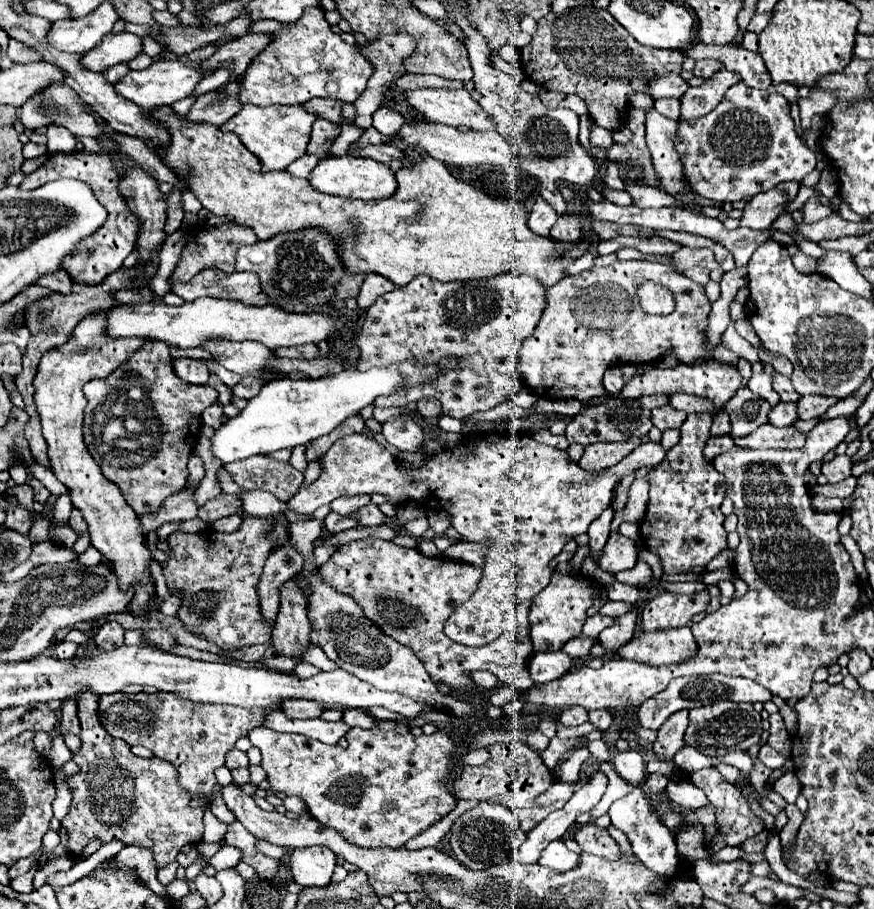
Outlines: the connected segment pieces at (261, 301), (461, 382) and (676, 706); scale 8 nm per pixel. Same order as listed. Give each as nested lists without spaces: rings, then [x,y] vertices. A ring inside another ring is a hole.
[[[207,269],[197,273],[189,283],[181,283],[181,287],[173,287],[173,293],[183,301],[195,301],[199,297],[219,297],[219,299],[235,299],[249,307],[267,305],[265,293],[257,283],[257,275],[253,273],[231,273],[225,275],[217,269]]]
[[[515,273],[473,283],[441,283],[427,275],[419,275],[405,287],[381,295],[367,309],[359,333],[359,371],[411,357],[433,359],[435,363],[441,355],[461,355],[465,357],[465,363],[461,363],[459,371],[445,371],[445,375],[441,375],[437,383],[429,383],[429,387],[397,391],[397,395],[377,399],[373,405],[407,407],[411,401],[435,397],[443,405],[443,415],[461,421],[477,411],[495,407],[527,387],[521,375],[517,375],[515,361],[521,343],[533,333],[543,307],[543,285],[531,277]]]
[[[713,673],[713,675],[695,675],[695,677],[679,677],[669,683],[669,687],[651,699],[647,699],[639,709],[637,709],[637,721],[641,727],[647,729],[659,729],[661,723],[673,715],[675,711],[681,709],[693,709],[693,707],[703,707],[703,705],[713,705],[719,701],[733,701],[733,703],[765,703],[773,695],[761,687],[753,679],[745,677],[733,677],[733,675],[723,675],[723,673]]]

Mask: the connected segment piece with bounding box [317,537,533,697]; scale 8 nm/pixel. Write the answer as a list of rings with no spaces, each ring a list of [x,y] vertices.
[[[367,537],[341,545],[329,557],[329,561],[319,567],[317,573],[323,583],[329,583],[335,591],[349,595],[363,609],[363,615],[373,621],[385,635],[393,637],[401,645],[407,645],[425,665],[431,679],[435,683],[441,681],[449,685],[455,695],[477,695],[477,685],[469,673],[479,669],[491,671],[513,691],[527,691],[533,687],[533,681],[527,673],[527,663],[533,655],[528,620],[531,600],[515,605],[515,613],[509,613],[513,623],[509,623],[507,631],[503,631],[489,645],[465,647],[451,641],[443,633],[443,625],[453,613],[455,605],[465,603],[477,591],[483,577],[481,571],[481,567],[469,563],[459,563],[447,557],[425,557],[417,549],[407,549],[391,541]]]

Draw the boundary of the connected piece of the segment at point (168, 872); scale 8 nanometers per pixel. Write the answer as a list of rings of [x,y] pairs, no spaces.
[[[175,861],[163,868],[160,868],[157,873],[157,878],[159,879],[160,883],[167,886],[174,881],[176,879],[176,872],[179,867],[179,863]]]

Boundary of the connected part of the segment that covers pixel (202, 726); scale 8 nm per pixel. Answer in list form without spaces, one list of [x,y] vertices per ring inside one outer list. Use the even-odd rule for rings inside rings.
[[[123,693],[101,695],[99,719],[107,733],[127,741],[129,745],[143,745],[153,751],[155,757],[169,761],[177,773],[177,783],[193,793],[205,797],[209,803],[215,799],[215,767],[225,763],[225,753],[235,747],[235,741],[247,735],[251,729],[261,727],[269,711],[279,711],[281,705],[243,709],[227,703],[191,703],[179,697],[157,699],[149,697],[145,701],[127,699]]]

